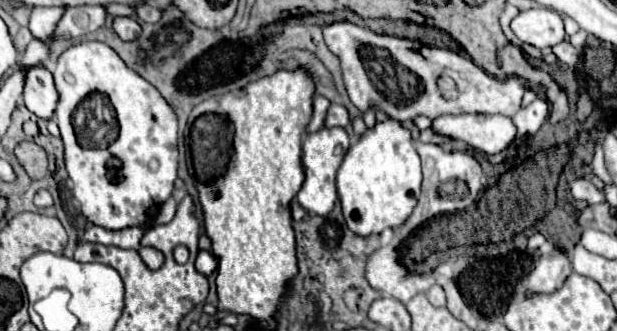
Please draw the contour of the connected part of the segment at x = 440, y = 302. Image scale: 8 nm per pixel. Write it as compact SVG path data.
M431 287L427 291L427 299L435 305L435 307L443 307L447 305L447 297L445 297L445 291L441 287Z

